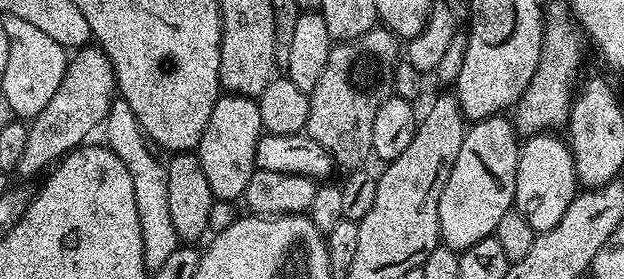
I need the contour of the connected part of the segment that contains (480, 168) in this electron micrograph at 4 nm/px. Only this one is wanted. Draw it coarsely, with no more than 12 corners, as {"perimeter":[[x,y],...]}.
{"perimeter":[[503,115],[464,132],[439,204],[462,251],[515,204],[521,145]]}

